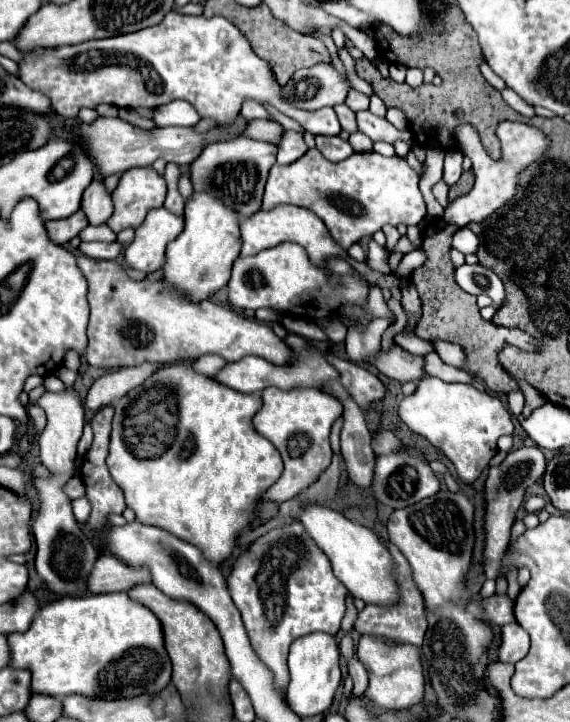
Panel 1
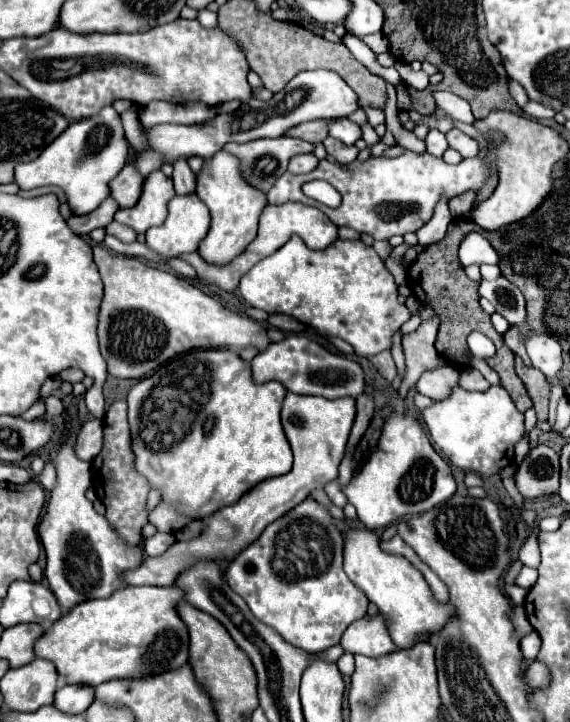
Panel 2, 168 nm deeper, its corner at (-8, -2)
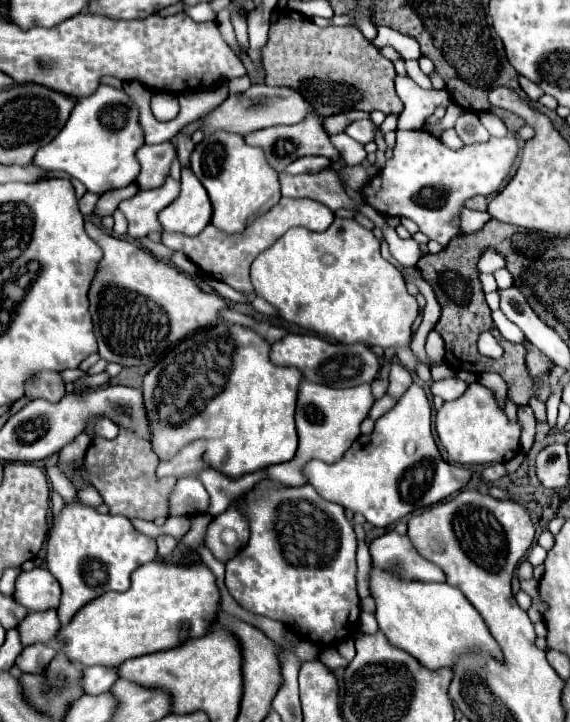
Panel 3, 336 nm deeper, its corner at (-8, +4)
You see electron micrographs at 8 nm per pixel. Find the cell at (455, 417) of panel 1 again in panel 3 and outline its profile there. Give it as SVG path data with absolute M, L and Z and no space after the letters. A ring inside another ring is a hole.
M479 382L471 384L467 392L453 402L445 402L443 408L437 410L435 420L437 436L449 458L457 464L493 464L507 462L519 452L519 434L521 426L509 422L505 412L497 406L495 396L489 388L483 388Z

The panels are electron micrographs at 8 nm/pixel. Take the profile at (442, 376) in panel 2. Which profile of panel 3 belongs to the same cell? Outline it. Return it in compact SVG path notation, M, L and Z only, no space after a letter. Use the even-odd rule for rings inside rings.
M451 376L451 378L445 378L441 382L431 384L433 396L441 396L445 402L457 400L465 390L467 390L467 384L459 376Z

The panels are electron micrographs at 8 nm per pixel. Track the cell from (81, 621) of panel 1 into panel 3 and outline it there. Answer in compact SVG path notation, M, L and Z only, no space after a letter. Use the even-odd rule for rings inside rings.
M153 560L133 572L129 590L105 592L81 608L73 622L59 630L57 646L69 660L85 666L119 666L137 656L175 648L187 638L205 636L219 614L219 600L215 574L205 564Z

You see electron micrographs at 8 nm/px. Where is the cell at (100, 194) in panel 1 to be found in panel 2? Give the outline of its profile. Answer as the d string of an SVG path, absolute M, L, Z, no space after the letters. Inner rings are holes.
M129 162L123 170L109 182L109 192L119 204L119 208L131 208L137 204L143 186L143 176L135 170L135 164Z

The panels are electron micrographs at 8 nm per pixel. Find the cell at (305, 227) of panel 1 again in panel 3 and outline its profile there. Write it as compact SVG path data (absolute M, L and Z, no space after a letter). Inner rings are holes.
M281 198L279 204L275 204L269 212L261 214L259 220L253 220L253 224L249 224L245 228L245 232L241 234L225 234L219 228L215 228L213 224L209 224L201 234L197 236L181 236L181 234L163 234L163 244L169 246L171 250L179 250L183 252L195 266L199 266L205 274L209 274L215 280L221 280L225 284L229 284L231 288L239 290L239 292L253 292L253 284L249 278L249 266L255 260L257 254L261 254L263 250L267 250L277 238L281 238L289 228L293 226L303 226L307 230L327 230L333 222L333 212L315 200L309 198Z

